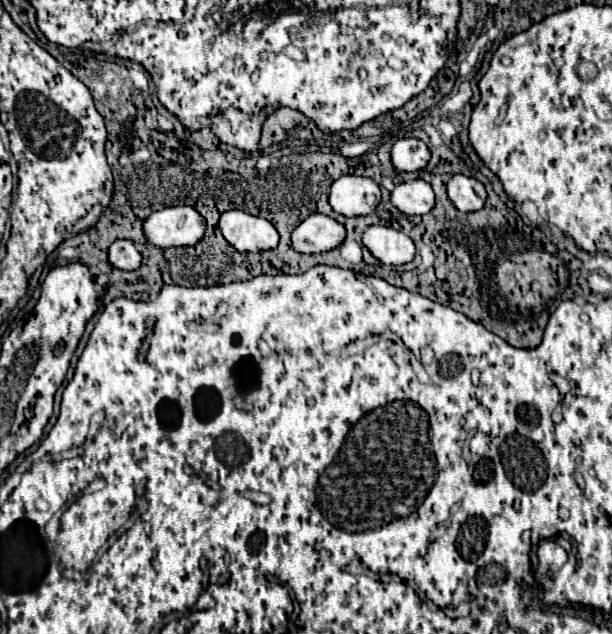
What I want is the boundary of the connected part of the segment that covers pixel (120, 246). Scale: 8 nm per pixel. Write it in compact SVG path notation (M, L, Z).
M116 240L108 250L108 262L118 270L138 270L140 260L142 256L130 240Z

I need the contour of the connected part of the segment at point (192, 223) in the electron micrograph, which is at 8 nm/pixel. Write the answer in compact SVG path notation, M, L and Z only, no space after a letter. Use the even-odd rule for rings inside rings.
M190 206L162 208L144 220L144 236L156 248L194 246L204 232L204 218Z

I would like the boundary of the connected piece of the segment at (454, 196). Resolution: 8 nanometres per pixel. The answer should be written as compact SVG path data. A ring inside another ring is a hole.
M462 174L450 178L450 182L446 184L446 194L460 212L476 212L484 206L486 200L484 186L476 178Z

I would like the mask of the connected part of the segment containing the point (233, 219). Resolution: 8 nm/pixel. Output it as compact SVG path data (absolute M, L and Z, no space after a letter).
M242 210L222 212L218 228L228 244L232 244L238 252L272 250L280 240L276 228L268 220L250 216Z

